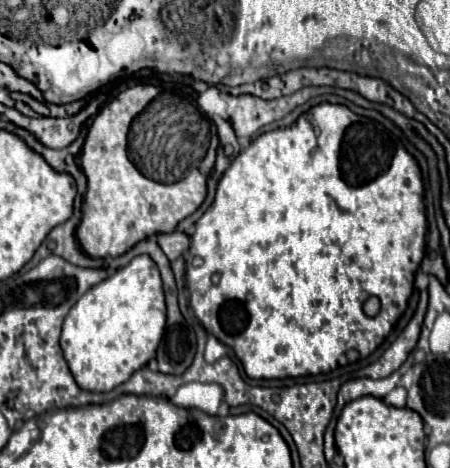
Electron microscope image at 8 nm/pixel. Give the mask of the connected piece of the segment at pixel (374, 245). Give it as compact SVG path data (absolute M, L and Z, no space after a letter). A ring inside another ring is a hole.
M319 104L311 108L307 114L299 116L299 120L285 130L271 130L261 134L249 148L241 150L239 156L231 162L217 184L217 194L209 210L197 220L195 234L191 236L189 256L203 258L203 266L185 268L185 280L189 288L189 304L203 324L203 328L213 334L219 342L233 348L237 358L243 362L243 368L249 378L291 378L291 376L307 376L331 372L337 366L347 366L351 362L367 358L393 330L395 322L407 308L407 300L413 292L415 270L423 260L425 250L425 206L423 206L423 180L421 170L413 156L403 146L403 132L389 120L385 124L373 122L369 118L353 114L345 106L337 104ZM213 274L219 274L219 284L213 284ZM369 296L377 296L381 300L381 310L377 316L369 318L363 312L363 304Z

